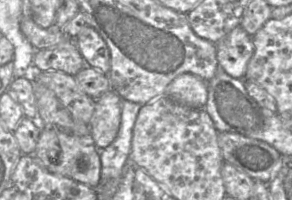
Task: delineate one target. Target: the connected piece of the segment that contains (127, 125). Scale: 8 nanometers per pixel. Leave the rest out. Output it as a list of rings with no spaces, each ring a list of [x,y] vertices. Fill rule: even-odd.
[[[122,101],[121,122],[114,141],[100,150],[101,177],[100,184],[114,178],[121,178],[125,165],[130,159],[134,124],[142,104]]]

